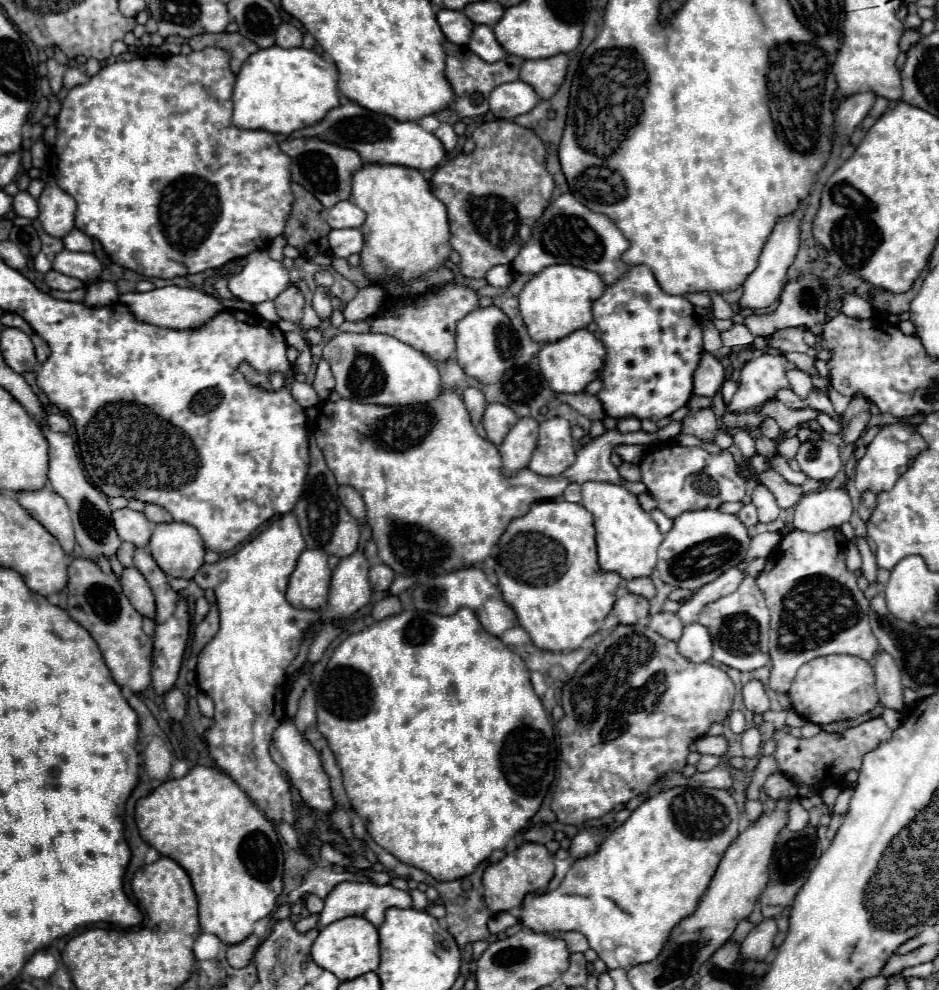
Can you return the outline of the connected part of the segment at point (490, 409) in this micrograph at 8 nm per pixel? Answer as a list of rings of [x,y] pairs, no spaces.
[[[489,404],[483,416],[483,426],[487,432],[487,438],[499,446],[503,442],[503,438],[507,436],[507,432],[517,424],[519,416],[515,412],[511,412],[511,408],[507,408],[505,404]]]

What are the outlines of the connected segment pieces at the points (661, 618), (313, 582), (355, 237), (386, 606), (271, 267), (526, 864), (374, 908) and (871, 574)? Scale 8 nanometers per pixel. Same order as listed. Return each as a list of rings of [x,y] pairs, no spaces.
[[[659,612],[651,618],[649,628],[653,632],[659,632],[661,636],[665,636],[667,640],[679,640],[681,632],[683,632],[683,624],[679,620],[677,614],[667,614],[667,612]]]
[[[307,548],[299,556],[297,568],[289,578],[287,600],[295,608],[325,608],[329,584],[331,570],[327,566],[327,554]]]
[[[357,228],[331,230],[327,238],[329,238],[329,248],[333,258],[347,258],[355,252],[361,252],[363,248],[363,234]]]
[[[387,596],[387,598],[379,600],[379,602],[373,606],[371,616],[373,616],[375,620],[383,620],[383,618],[387,618],[387,616],[399,614],[401,610],[403,610],[403,606],[401,606],[399,598],[397,598],[397,596]]]
[[[255,250],[255,252],[251,252],[247,256],[245,268],[239,274],[233,274],[229,278],[229,290],[239,300],[255,306],[255,304],[261,304],[265,300],[275,300],[275,296],[279,296],[279,292],[283,292],[283,288],[287,288],[289,282],[291,282],[289,280],[289,272],[285,270],[285,266],[281,262],[271,260],[267,250]]]
[[[525,842],[521,844],[515,852],[507,854],[503,860],[499,860],[497,864],[489,864],[483,872],[483,900],[487,904],[489,910],[497,912],[505,912],[511,908],[519,908],[525,894],[529,892],[543,892],[549,884],[549,880],[553,878],[553,856],[547,852],[547,848],[543,844],[533,844],[533,842]]]
[[[343,882],[339,886],[335,886],[329,896],[325,898],[325,908],[321,912],[319,918],[319,926],[327,926],[335,920],[341,920],[345,916],[363,916],[367,918],[373,926],[381,926],[383,922],[383,914],[387,908],[395,906],[395,908],[411,908],[411,896],[405,890],[397,890],[391,884],[385,886],[377,886],[377,884],[359,884],[359,882]]]
[[[855,538],[855,542],[857,542],[859,552],[861,552],[861,556],[863,556],[861,572],[863,572],[863,576],[865,576],[869,582],[875,582],[875,578],[877,578],[877,564],[875,564],[875,556],[873,556],[873,552],[869,550],[867,540],[863,540],[863,538]]]

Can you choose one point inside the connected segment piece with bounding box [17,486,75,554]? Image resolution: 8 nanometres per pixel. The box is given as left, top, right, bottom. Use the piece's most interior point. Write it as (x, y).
(48, 507)

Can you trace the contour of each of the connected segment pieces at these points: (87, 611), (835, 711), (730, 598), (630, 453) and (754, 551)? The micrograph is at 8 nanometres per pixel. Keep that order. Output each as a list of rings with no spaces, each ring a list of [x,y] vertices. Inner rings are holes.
[[[73,558],[67,584],[67,612],[75,618],[99,644],[105,664],[119,686],[129,686],[133,692],[143,692],[151,684],[151,650],[153,640],[141,628],[143,616],[131,606],[123,594],[119,578],[105,574],[89,558]]]
[[[821,656],[809,660],[799,668],[787,696],[799,716],[821,726],[837,720],[857,718],[871,712],[879,704],[873,666],[859,656]]]
[[[745,576],[735,592],[707,604],[697,622],[709,630],[713,640],[713,660],[719,664],[747,672],[769,662],[769,610],[753,576]]]
[[[619,446],[615,450],[625,462],[631,462],[631,464],[639,464],[639,460],[643,458],[643,452],[645,452],[645,446]]]
[[[765,532],[765,534],[753,536],[751,548],[747,550],[747,556],[745,556],[743,562],[751,562],[753,558],[757,558],[761,554],[763,554],[763,558],[767,558],[777,548],[779,540],[781,540],[781,534],[779,532]]]

